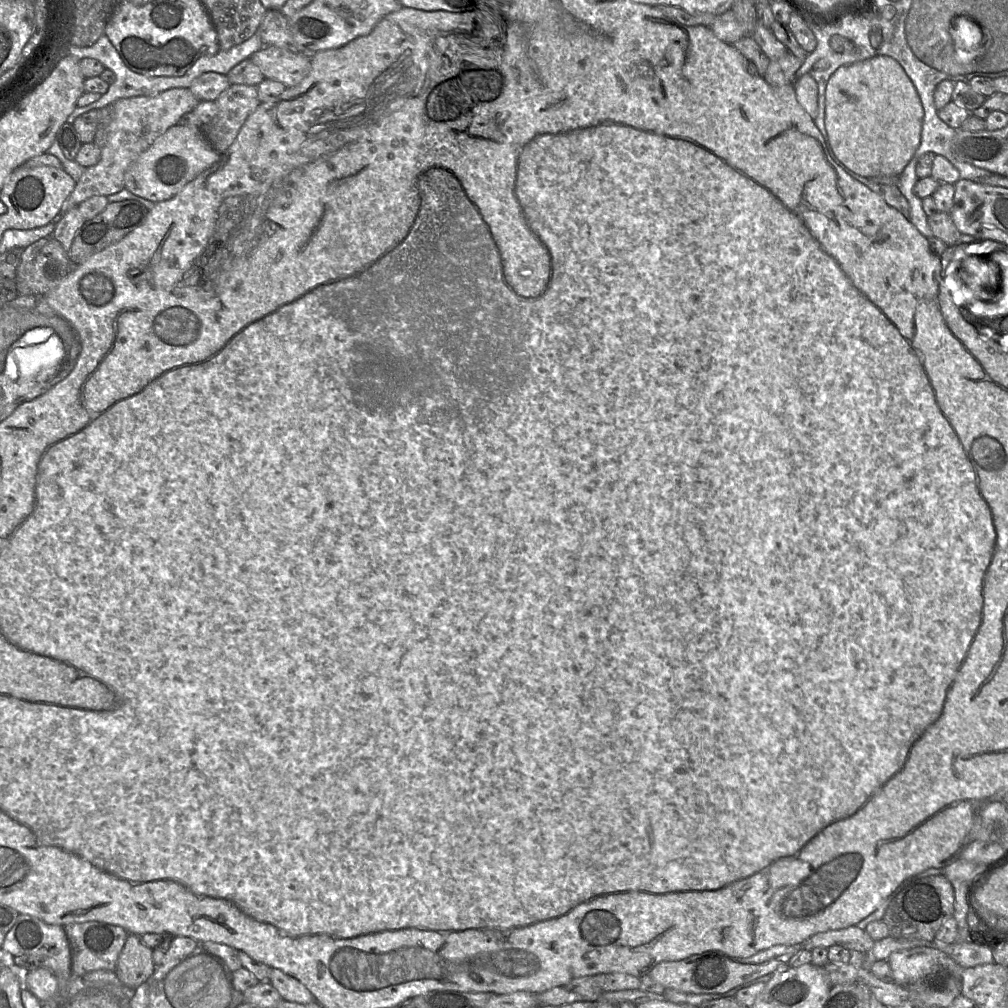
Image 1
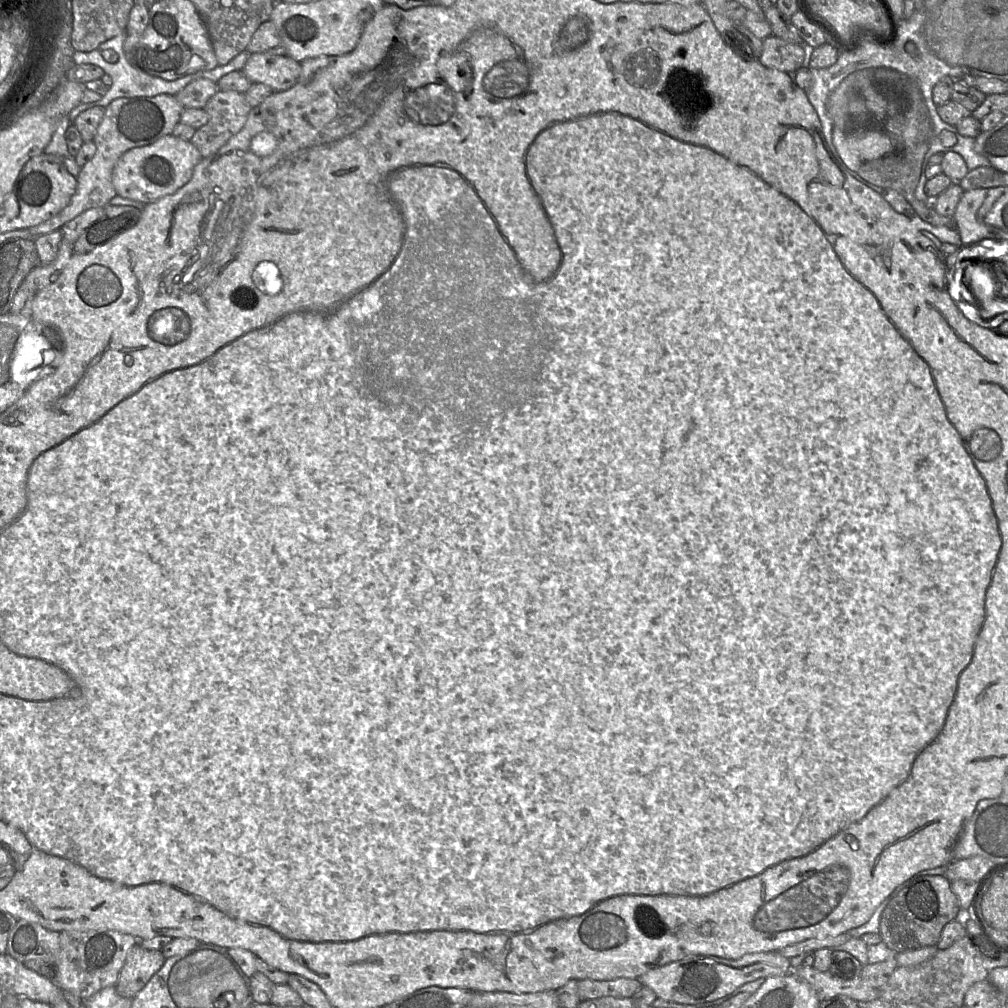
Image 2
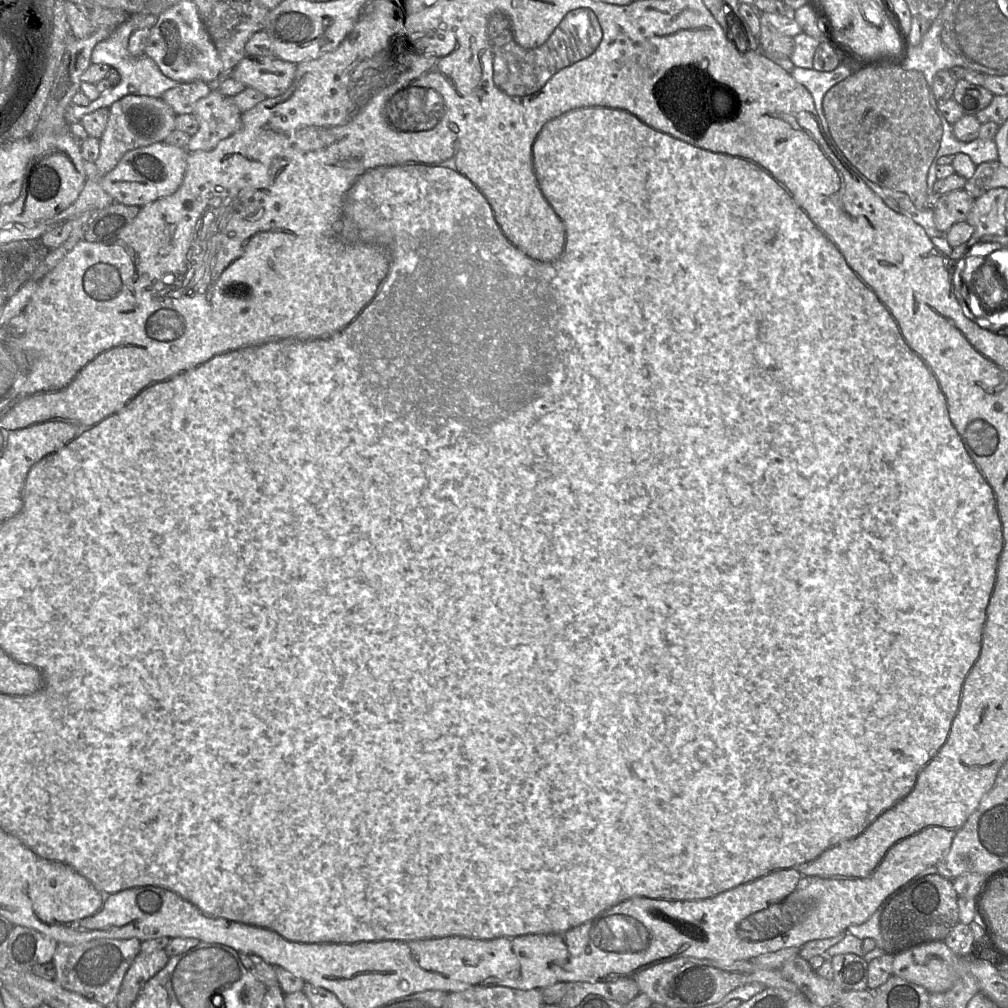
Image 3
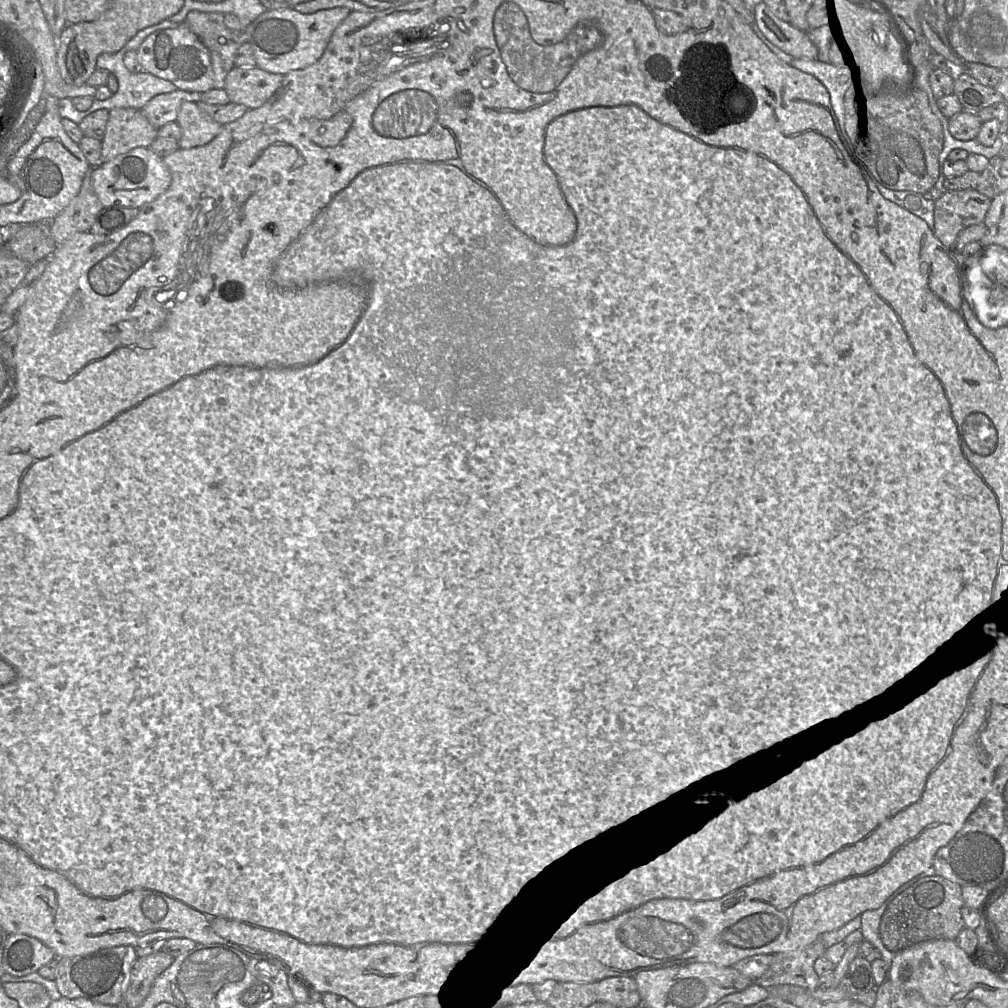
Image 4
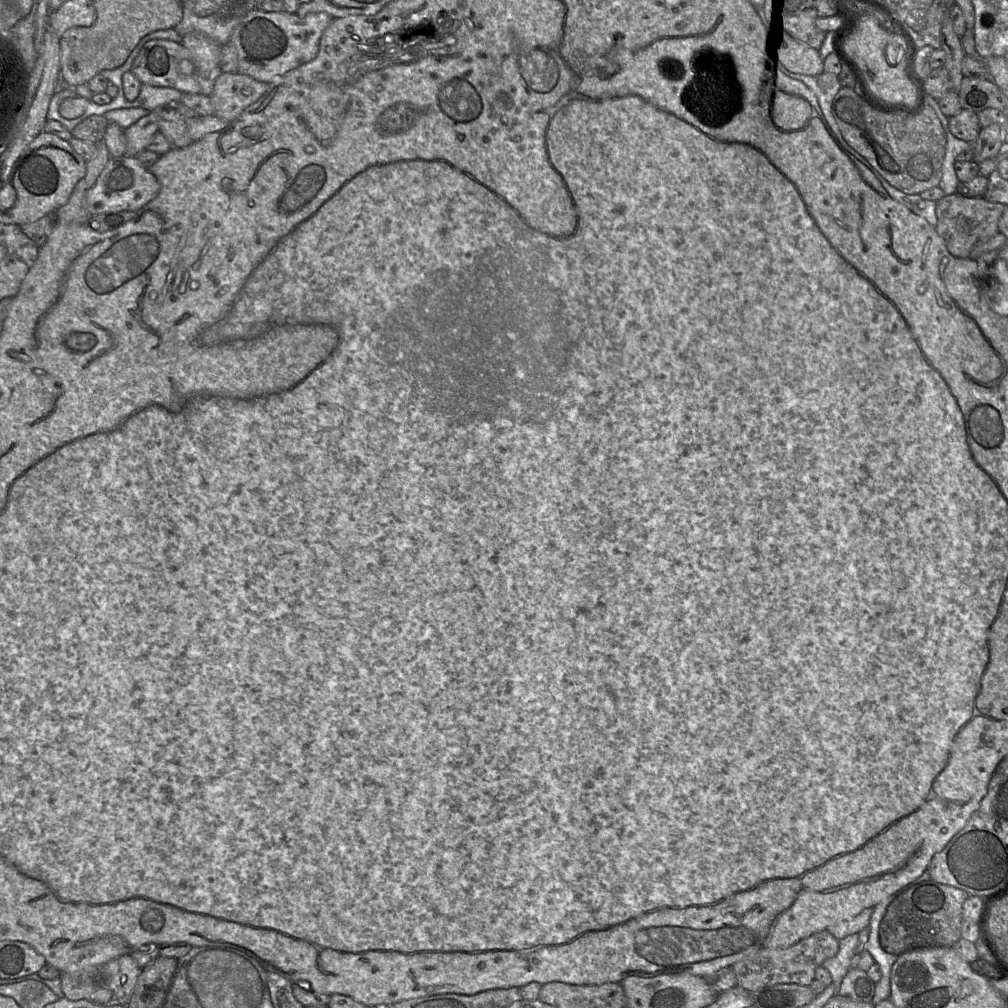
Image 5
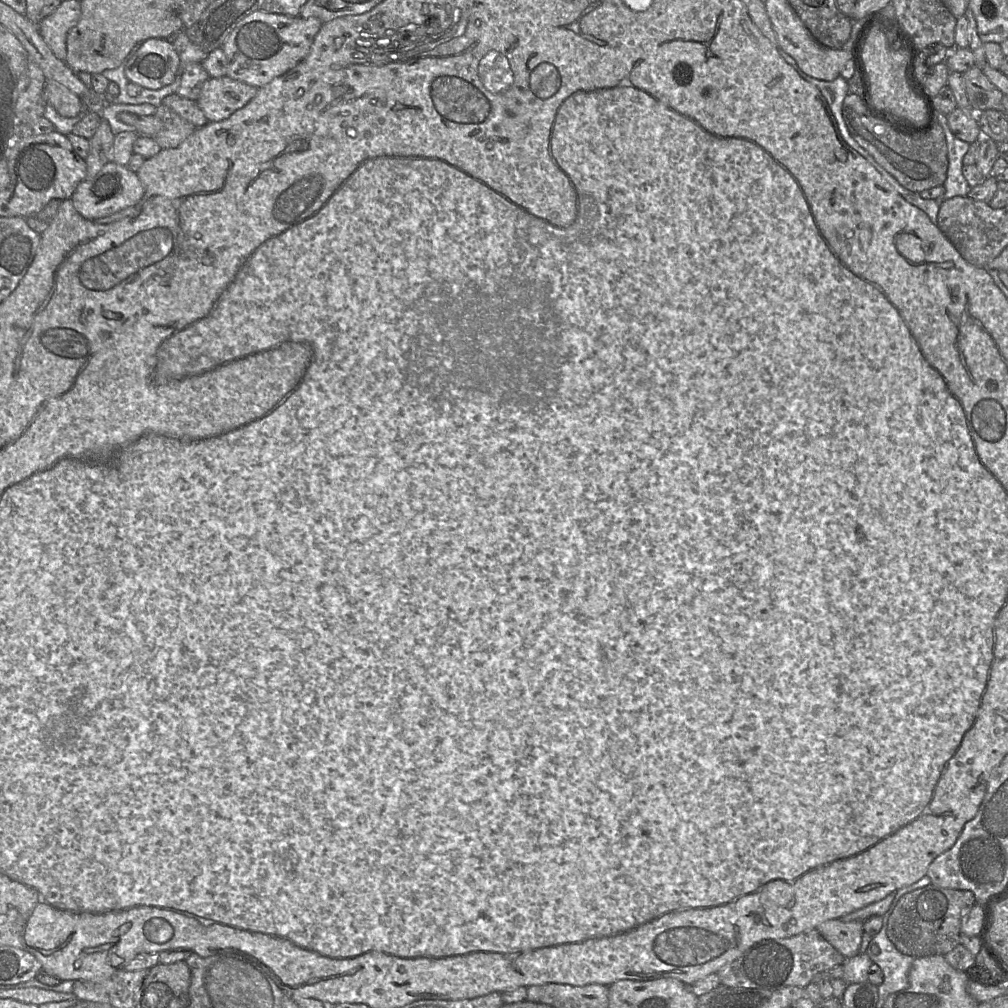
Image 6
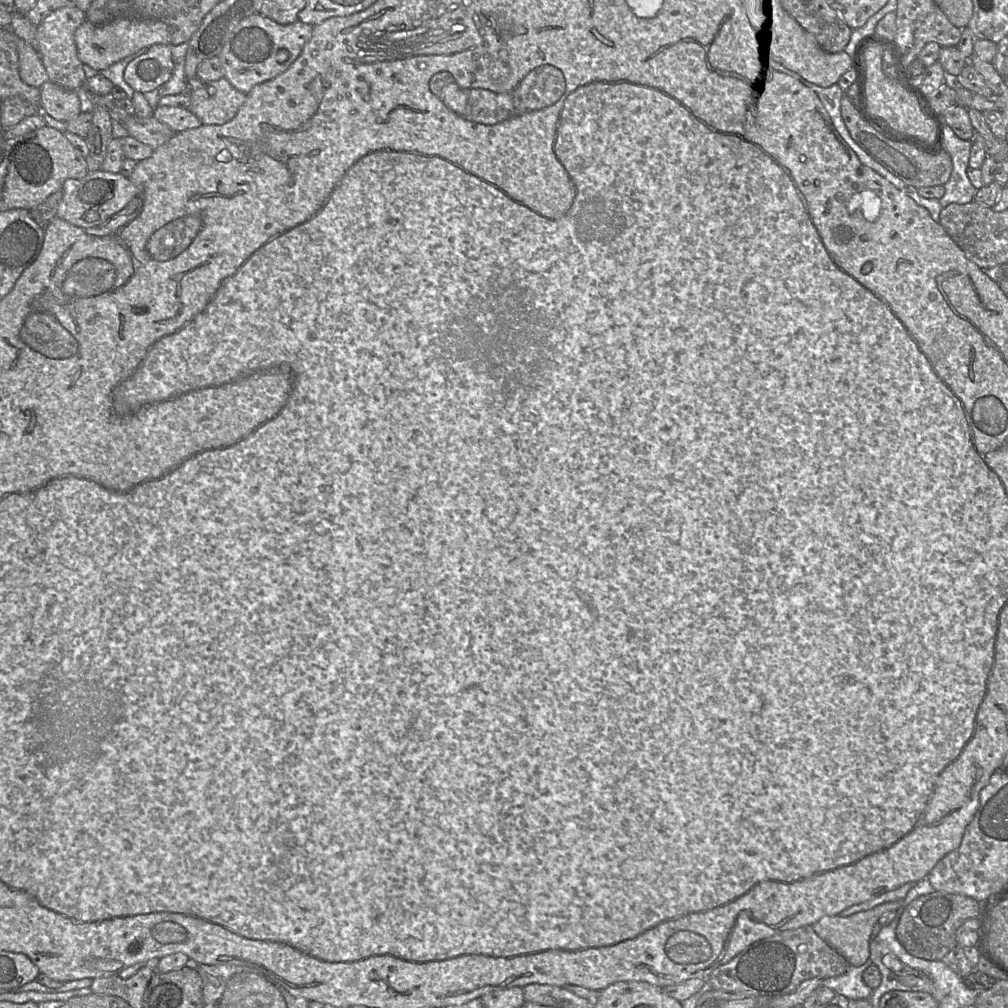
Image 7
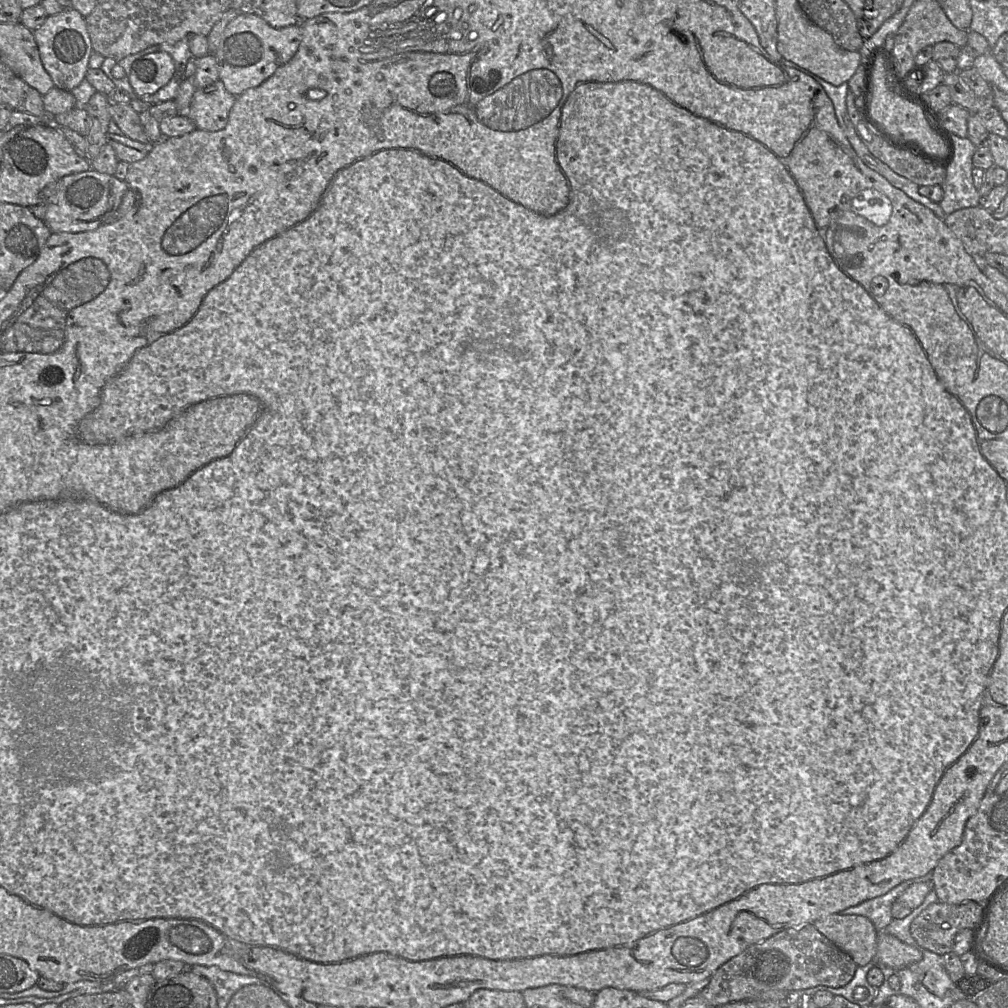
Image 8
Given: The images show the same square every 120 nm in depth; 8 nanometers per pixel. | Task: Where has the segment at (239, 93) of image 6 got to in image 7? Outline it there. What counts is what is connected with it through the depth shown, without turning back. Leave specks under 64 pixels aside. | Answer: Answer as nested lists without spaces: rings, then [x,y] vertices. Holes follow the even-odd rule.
[[[223,77],[211,82],[194,82],[191,86],[190,111],[195,114],[203,124],[225,124],[232,120],[239,108],[246,100],[245,93],[237,90],[227,78]]]

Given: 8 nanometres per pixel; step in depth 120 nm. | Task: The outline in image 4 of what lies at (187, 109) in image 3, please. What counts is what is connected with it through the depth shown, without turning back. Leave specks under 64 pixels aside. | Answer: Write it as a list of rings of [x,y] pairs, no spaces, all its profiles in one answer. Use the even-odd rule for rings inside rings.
[[[181,89],[159,94],[153,97],[141,110],[148,121],[157,129],[177,120],[178,111],[183,102],[201,101],[204,92],[191,92]]]

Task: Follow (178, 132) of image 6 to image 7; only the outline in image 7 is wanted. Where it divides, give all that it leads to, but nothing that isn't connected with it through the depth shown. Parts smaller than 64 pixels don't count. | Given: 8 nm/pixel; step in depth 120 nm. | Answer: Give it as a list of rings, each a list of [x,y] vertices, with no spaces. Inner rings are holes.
[[[130,115],[124,121],[124,126],[130,136],[151,146],[154,150],[166,143],[175,133],[154,116],[141,118],[137,115]]]

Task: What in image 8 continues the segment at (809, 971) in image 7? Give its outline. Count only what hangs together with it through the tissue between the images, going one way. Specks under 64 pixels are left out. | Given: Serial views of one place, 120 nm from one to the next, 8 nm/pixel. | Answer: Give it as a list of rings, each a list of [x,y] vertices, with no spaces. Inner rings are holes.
[[[803,924],[783,929],[752,944],[721,965],[710,983],[698,994],[713,1007],[755,999],[767,990],[801,991],[818,985],[842,987],[854,977],[858,965],[846,952],[820,933],[815,926]]]

